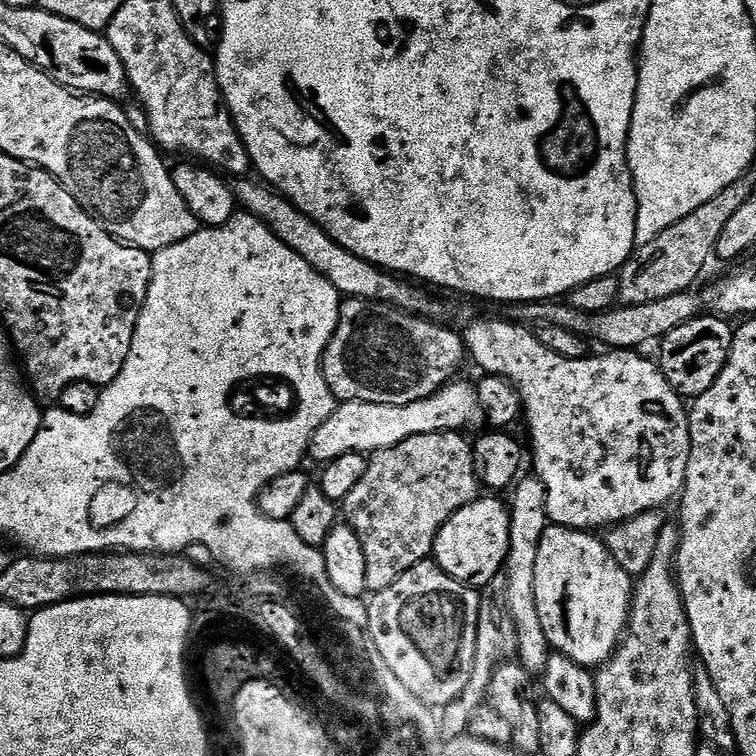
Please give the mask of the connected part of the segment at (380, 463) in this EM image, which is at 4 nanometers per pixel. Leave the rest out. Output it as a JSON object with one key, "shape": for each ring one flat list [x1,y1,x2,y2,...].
{"shape":[[460,432,418,434,414,438,406,438,406,442,398,442,398,446,383,448,368,456,362,482,358,482,358,486,354,486,342,502,342,516,354,534,358,534,358,542,362,542,369,593,386,590,403,572,410,570,410,566,429,559,434,530,440,529,459,508,474,502,481,495,482,485,476,477,472,444,464,436,467,435]]}

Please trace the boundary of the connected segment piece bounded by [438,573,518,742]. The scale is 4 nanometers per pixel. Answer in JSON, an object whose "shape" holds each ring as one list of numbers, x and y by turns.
{"shape":[[500,573,487,583,480,591,478,612,478,634,475,638,474,668,471,670,470,679,462,694,445,707,440,714,438,722,439,739,442,742,453,741,454,738,463,736,468,731,470,718,487,701,487,692,490,678,493,677,497,666,509,663,517,657,518,632,515,619,509,610,507,602,507,578,505,573]]}

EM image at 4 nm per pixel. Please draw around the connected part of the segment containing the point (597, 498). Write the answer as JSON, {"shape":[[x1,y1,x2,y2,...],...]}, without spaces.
{"shape":[[507,318,501,320,476,320,468,329,463,329,462,339,467,355,481,369,481,373,489,376,500,376,503,380,509,380,515,384,522,405,522,416,528,419,528,428,532,431,532,448,530,444,530,459,535,468,534,476,540,480,545,488,545,506,548,511,549,521,553,525,562,528,578,528,581,530,607,530,614,524,621,524,623,520,634,518,643,512,649,512,655,508,663,509,677,499,684,491,684,479,686,478,686,466,690,462,690,430,688,429,689,409,685,401,666,382,659,363,655,359,647,360,640,356,636,350,608,350,605,356,589,354,581,360,562,358,562,354,554,354,554,350,546,350,542,342,538,342,535,331,531,327,519,322,513,322]]}

